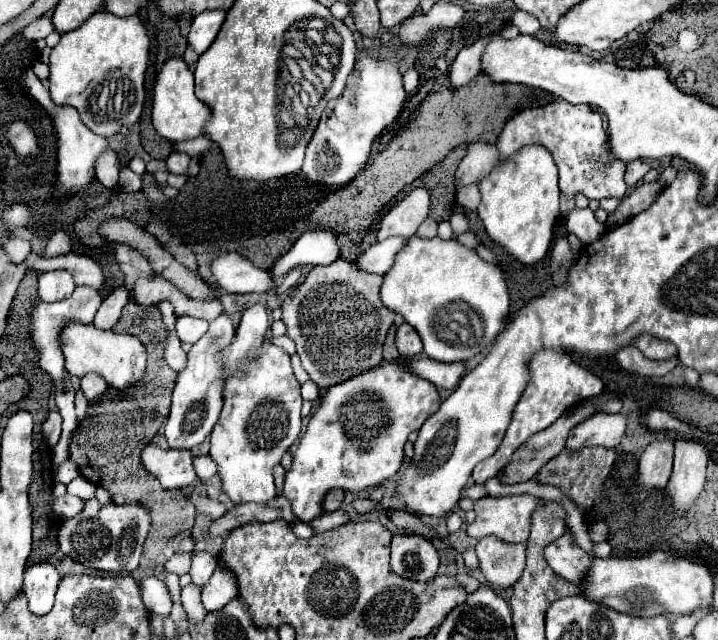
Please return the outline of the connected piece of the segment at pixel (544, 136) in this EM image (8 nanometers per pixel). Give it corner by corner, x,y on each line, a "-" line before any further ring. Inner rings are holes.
553,100
547,106
529,108
513,116
501,136
499,136
499,160
509,158
513,152
517,152
525,144
541,144
545,146
559,168
559,188
561,192
575,196
577,192
583,192
587,198
623,198
627,192
627,186
623,182
623,170
625,162
613,158
607,150
607,134
603,130
603,120
597,110
589,106
573,106
565,100

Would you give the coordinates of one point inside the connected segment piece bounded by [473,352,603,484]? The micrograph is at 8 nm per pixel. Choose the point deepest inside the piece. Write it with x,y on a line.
558,382

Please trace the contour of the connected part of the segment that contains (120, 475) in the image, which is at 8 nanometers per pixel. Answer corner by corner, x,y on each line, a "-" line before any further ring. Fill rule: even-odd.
129,302
123,308
123,314
119,322
111,328
113,332
123,332
131,336
139,336
147,346
147,372
145,372
145,384
135,392
133,400
135,404
117,404
117,392
107,390
107,394
101,398
101,402
89,404
87,418
77,426
77,432
71,440
71,458
77,462
81,476
91,480
95,486
103,486
109,490
115,504
129,504
137,502
143,508
147,508
151,516
151,530
145,540
145,554
149,552
161,552
169,538
187,532
193,528
195,520
195,508
187,500
187,496
181,490
165,492
153,476
141,468
139,454
145,444
151,442
151,438
157,434
165,418
169,416
169,404
171,404
171,392
177,382
177,372
169,368
169,364
163,358
163,350
167,344
167,328
163,324
161,312
157,308
141,310
135,308
133,302

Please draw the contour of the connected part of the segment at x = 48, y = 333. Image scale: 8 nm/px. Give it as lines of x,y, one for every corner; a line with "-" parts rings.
77,286
71,297
55,302
55,304
45,304
45,302
35,302
31,310
31,346
39,354
55,354
61,352
61,332
67,322
81,322
81,324
91,324
97,308
101,306
101,296
96,289
88,286

